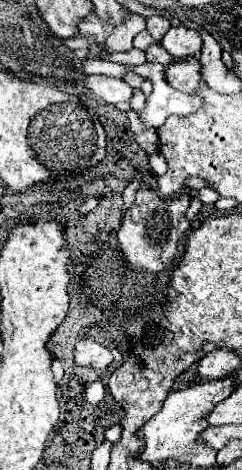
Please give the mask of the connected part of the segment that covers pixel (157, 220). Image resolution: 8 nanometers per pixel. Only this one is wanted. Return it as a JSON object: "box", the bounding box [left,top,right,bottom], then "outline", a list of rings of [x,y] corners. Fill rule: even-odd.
{"box":[117,190,189,276],"outline":[[[137,190],[137,198],[133,206],[127,210],[125,222],[117,232],[121,252],[129,268],[137,272],[147,272],[151,276],[159,276],[165,268],[175,264],[179,256],[179,244],[183,242],[183,236],[189,230],[189,222],[185,218],[187,208],[189,196],[179,196],[179,200],[161,200],[157,190]]]}

